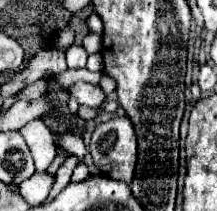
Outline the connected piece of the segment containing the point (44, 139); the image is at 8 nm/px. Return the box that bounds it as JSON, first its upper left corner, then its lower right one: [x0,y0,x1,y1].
[21,119,57,173]

